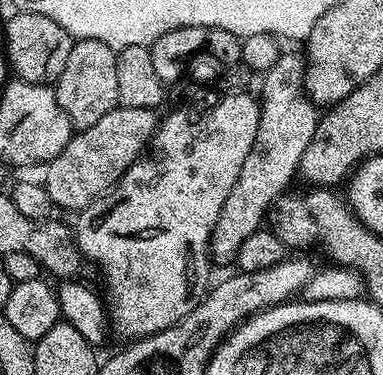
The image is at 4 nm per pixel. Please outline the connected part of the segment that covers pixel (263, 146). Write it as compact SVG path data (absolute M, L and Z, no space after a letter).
M285 50L282 51L279 62L275 62L275 66L271 66L271 70L264 73L262 80L265 81L261 84L261 92L259 91L261 117L259 118L259 126L255 134L255 142L243 162L243 170L239 170L239 178L235 182L235 186L231 186L231 194L227 196L227 202L223 204L219 222L213 231L211 256L213 252L214 258L221 264L227 263L228 260L229 263L236 261L239 246L243 244L250 234L262 227L261 219L264 216L266 219L267 213L272 209L275 201L290 187L288 184L292 182L293 175L295 177L298 175L301 159L303 158L303 150L307 150L307 146L317 129L319 119L318 105L309 99L309 94L306 91L306 69L307 64L303 59L302 53L300 56L297 52Z

